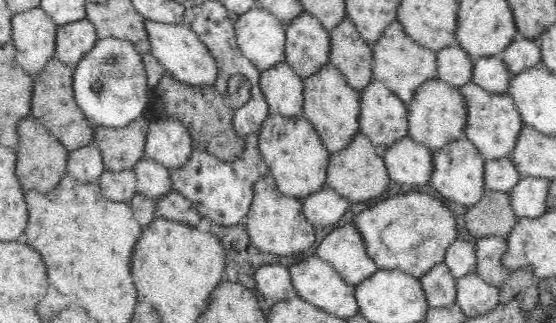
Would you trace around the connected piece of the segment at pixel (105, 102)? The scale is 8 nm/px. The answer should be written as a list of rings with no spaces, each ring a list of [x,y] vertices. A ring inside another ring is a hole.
[[[104,37],[95,42],[73,68],[73,95],[79,110],[94,126],[118,129],[144,116],[148,94],[146,71],[140,53],[130,41]]]

